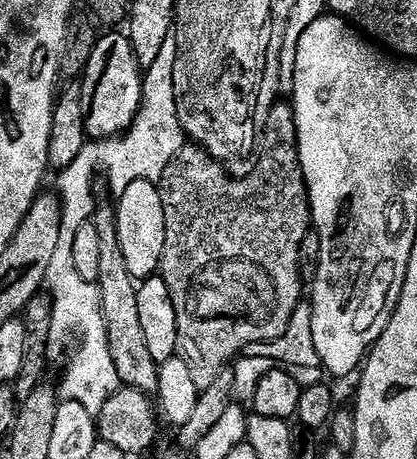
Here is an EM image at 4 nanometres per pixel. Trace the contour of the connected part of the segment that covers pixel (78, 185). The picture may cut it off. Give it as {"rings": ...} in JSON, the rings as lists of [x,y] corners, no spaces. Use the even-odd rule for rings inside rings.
{"rings":[[[170,37],[159,52],[155,65],[144,72],[141,84],[141,108],[128,131],[116,139],[90,140],[71,165],[59,172],[58,198],[61,201],[59,246],[47,271],[47,294],[53,303],[52,338],[59,341],[64,335],[77,339],[77,348],[65,367],[59,391],[65,399],[83,405],[83,409],[100,413],[103,405],[122,386],[108,349],[107,329],[101,312],[100,289],[96,283],[88,283],[75,269],[73,254],[75,235],[81,225],[92,220],[97,204],[93,195],[93,183],[99,167],[105,169],[114,196],[121,196],[124,189],[135,180],[160,182],[167,165],[186,146],[187,136],[177,116],[177,102],[173,88],[173,70],[177,46]]]}

